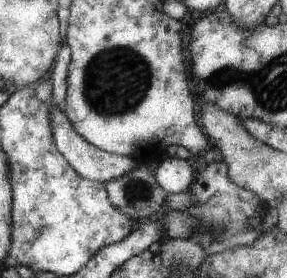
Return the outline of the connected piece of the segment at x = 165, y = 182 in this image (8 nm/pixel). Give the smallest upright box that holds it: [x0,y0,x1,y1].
[154,156,196,194]

